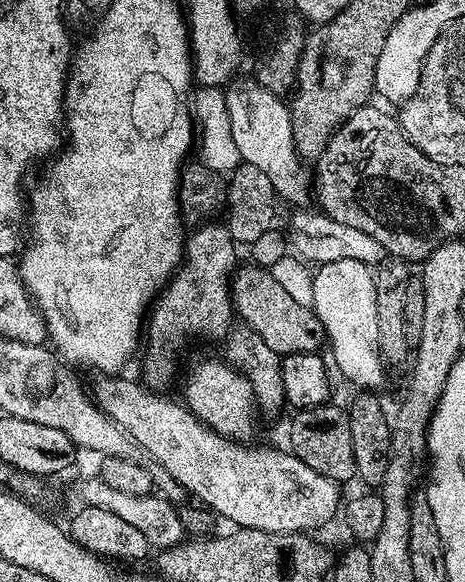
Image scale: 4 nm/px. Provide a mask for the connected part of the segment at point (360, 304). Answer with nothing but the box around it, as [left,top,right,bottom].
[312,260,386,392]

